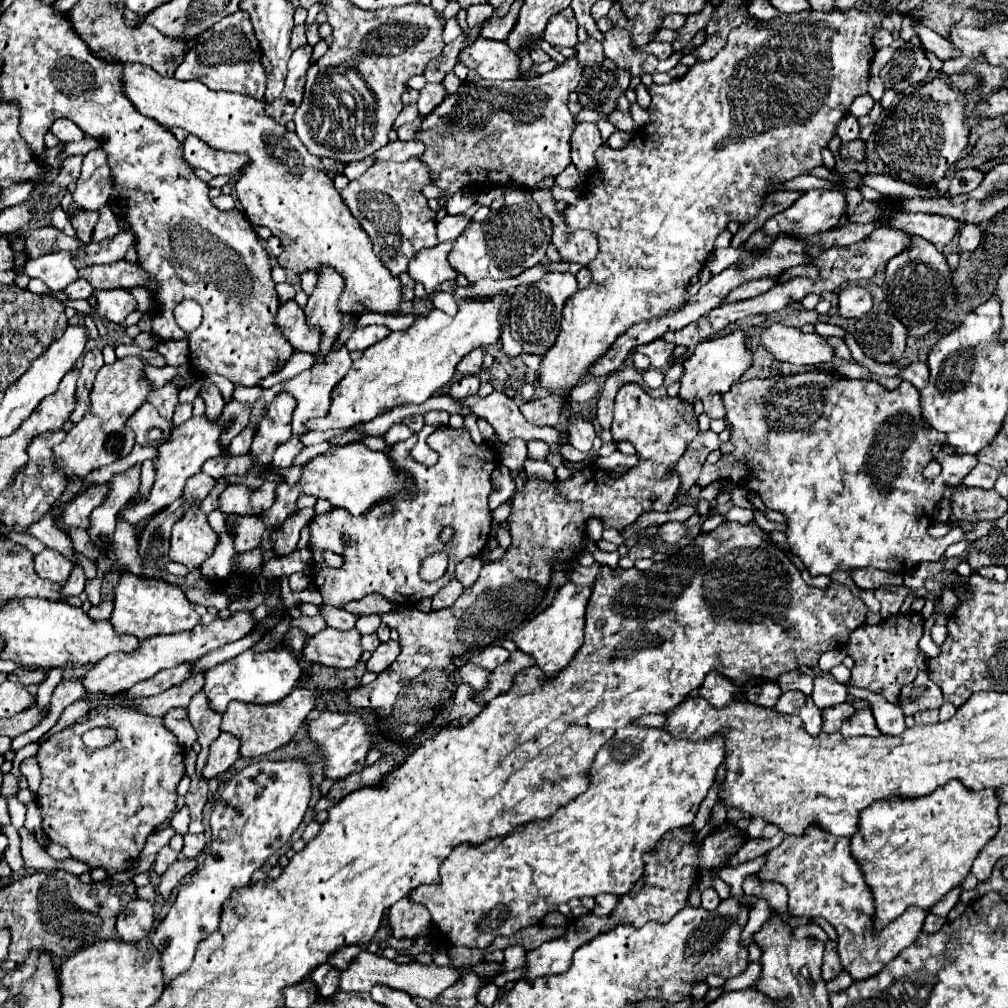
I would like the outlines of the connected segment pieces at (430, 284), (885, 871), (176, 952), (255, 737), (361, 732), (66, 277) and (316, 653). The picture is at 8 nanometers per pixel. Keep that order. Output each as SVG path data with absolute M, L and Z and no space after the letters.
M440 242L438 246L424 248L416 258L412 258L408 266L408 274L424 284L424 288L432 294L442 282L450 280L454 282L458 278L458 270L450 266L448 262L448 252L452 248L452 242Z
M950 780L936 788L928 796L920 798L884 798L874 802L860 814L860 830L852 836L852 856L862 862L866 882L874 894L876 904L876 930L884 928L888 922L898 918L908 906L924 906L930 910L938 900L942 900L950 890L960 886L978 852L998 834L1000 800L994 788L980 792L968 790L960 780Z
M262 760L232 776L210 818L212 842L204 864L180 884L168 916L152 932L152 944L160 952L160 966L166 980L178 978L192 966L196 946L216 930L224 902L236 888L248 886L252 874L290 840L292 832L304 818L308 802L310 774L298 760Z
M294 688L284 700L276 704L260 706L260 704L248 704L248 702L230 702L228 710L222 716L220 730L230 732L232 736L240 738L242 742L240 754L244 758L258 758L262 754L268 754L288 744L312 710L314 710L314 694L306 688Z
M322 712L316 720L308 720L306 730L308 730L308 738L318 746L318 750L322 754L324 778L328 778L328 780L342 780L342 778L362 770L366 754L372 748L372 742L366 736L364 722L356 714Z
M52 252L34 260L26 260L26 270L30 278L38 278L52 290L64 290L72 280L76 280L76 268L70 252Z
M328 626L308 638L302 658L330 668L354 668L362 652L360 632L356 628L336 630Z

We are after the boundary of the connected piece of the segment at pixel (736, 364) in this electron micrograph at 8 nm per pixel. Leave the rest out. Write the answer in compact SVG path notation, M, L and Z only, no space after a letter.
M736 330L724 338L710 338L700 342L694 352L684 360L684 374L680 378L680 398L688 404L694 404L696 398L706 398L712 394L724 394L732 388L734 382L746 372L752 364L752 352L744 342L744 332Z

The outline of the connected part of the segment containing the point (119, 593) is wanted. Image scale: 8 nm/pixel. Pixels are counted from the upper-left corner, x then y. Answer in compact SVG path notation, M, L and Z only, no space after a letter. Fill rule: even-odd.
M128 570L120 572L120 578L114 586L114 612L110 616L118 634L132 634L138 640L156 636L156 634L172 634L192 630L200 616L194 610L194 604L188 602L184 592L178 586L172 586L164 580L136 576Z

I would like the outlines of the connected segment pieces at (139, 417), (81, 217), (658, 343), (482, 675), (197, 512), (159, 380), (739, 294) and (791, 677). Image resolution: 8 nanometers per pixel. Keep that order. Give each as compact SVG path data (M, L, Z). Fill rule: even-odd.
M144 402L126 422L130 430L136 434L136 444L140 446L154 446L158 448L164 438L168 438L172 426L158 414L158 410L150 404Z
M80 210L78 214L72 214L72 226L78 234L78 238L88 244L90 242L90 236L92 236L92 230L94 230L94 224L98 220L98 212L88 212L88 210Z
M656 338L650 344L638 346L636 352L646 354L650 358L650 362L652 362L652 368L662 368L666 364L672 364L672 360L674 360L674 354L672 354L674 348L676 348L676 344L666 342L664 338Z
M466 662L458 672L460 672L462 680L476 690L480 690L480 686L484 690L488 686L488 680L490 680L490 674L492 674L492 670L480 670L480 666L474 666L472 662Z
M190 508L174 526L170 540L170 560L184 564L188 570L200 568L218 544L218 534L210 528L200 508Z
M144 362L144 371L146 376L150 378L150 382L152 382L152 390L158 390L166 382L170 382L174 378L174 374L190 374L190 366L186 364L186 366L180 366L180 368L170 368L170 366L156 368L156 366Z
M760 278L760 280L746 282L744 286L738 286L736 290L732 290L732 292L724 298L724 302L736 302L736 300L746 300L746 298L758 296L758 294L770 290L774 284L776 284L776 278Z
M803 666L800 667L800 669L782 674L782 676L778 678L778 684L780 684L783 693L788 690L800 690L804 692L804 694L811 694L814 676L815 673L813 669Z

